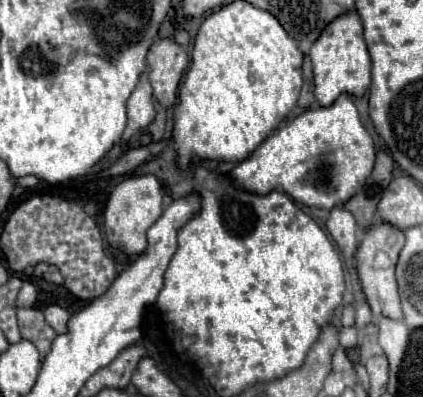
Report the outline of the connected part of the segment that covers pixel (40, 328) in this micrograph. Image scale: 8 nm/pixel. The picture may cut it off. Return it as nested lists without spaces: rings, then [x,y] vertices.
[[[18,308],[18,324],[22,338],[34,342],[40,352],[40,358],[44,360],[50,352],[52,340],[56,338],[56,332],[44,320],[44,314],[36,308]]]

